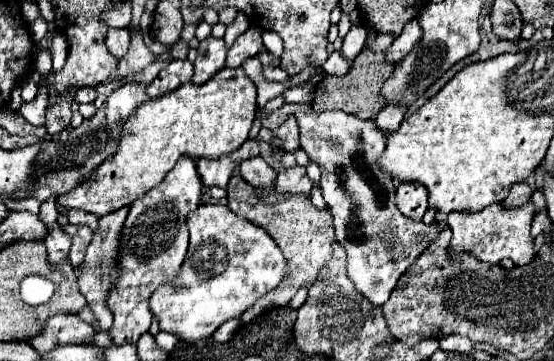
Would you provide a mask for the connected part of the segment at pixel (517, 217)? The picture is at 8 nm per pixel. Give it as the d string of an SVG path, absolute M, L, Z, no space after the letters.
M529 201L517 209L505 209L499 203L485 207L483 211L451 211L447 217L447 225L453 231L451 249L453 251L469 251L481 261L491 265L499 265L501 259L509 257L515 265L525 265L535 257L535 239L531 235L531 221L537 209Z

